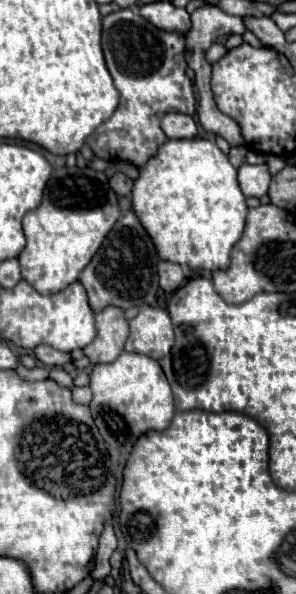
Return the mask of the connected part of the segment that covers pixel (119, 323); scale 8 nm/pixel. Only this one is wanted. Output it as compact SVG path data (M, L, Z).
M105 308L95 314L97 322L97 336L95 340L83 348L87 358L93 364L113 362L121 352L123 344L129 336L129 322L125 318L123 308Z

